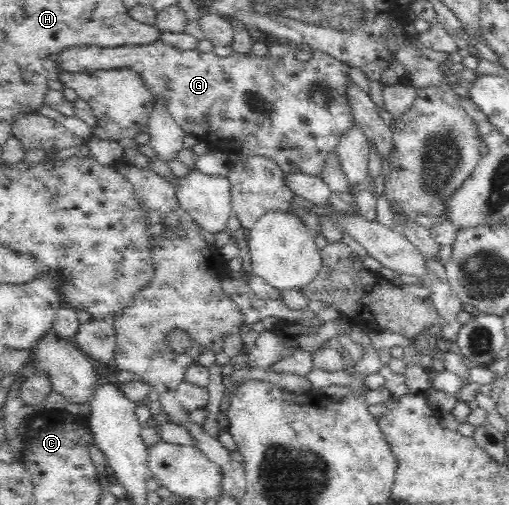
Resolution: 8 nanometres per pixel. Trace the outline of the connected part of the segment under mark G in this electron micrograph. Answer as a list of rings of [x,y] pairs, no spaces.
[[[161,40],[154,41],[153,43],[150,43],[148,45],[128,45],[128,46],[121,46],[121,47],[112,47],[112,48],[106,48],[106,47],[99,47],[99,46],[94,46],[94,45],[78,45],[78,46],[73,46],[70,48],[67,48],[64,52],[60,53],[60,57],[58,57],[58,63],[60,64],[60,67],[63,69],[65,72],[72,72],[72,73],[82,73],[82,71],[96,71],[96,69],[122,69],[122,67],[127,67],[128,69],[133,69],[134,71],[137,71],[145,81],[145,84],[147,85],[147,88],[153,93],[153,96],[156,98],[158,97],[165,97],[167,99],[167,106],[168,106],[168,111],[170,112],[170,115],[176,120],[176,123],[180,125],[182,128],[182,131],[184,133],[188,133],[188,135],[194,135],[196,137],[197,141],[204,141],[209,145],[210,148],[216,149],[220,152],[225,152],[225,153],[244,153],[245,155],[248,156],[264,156],[268,157],[271,160],[274,160],[274,163],[278,164],[280,168],[282,168],[282,171],[285,173],[294,173],[294,171],[298,171],[300,173],[307,173],[308,175],[315,175],[315,176],[320,176],[325,164],[325,161],[327,160],[327,155],[329,153],[332,153],[336,149],[336,145],[338,145],[339,138],[342,137],[342,133],[350,127],[351,122],[354,120],[352,117],[352,114],[350,114],[350,104],[346,103],[346,96],[343,95],[343,86],[346,85],[346,77],[349,77],[349,66],[344,64],[343,62],[340,62],[337,58],[331,57],[330,55],[327,55],[326,53],[314,50],[311,53],[311,58],[309,59],[308,62],[303,62],[297,59],[297,47],[296,45],[292,45],[290,43],[286,42],[277,42],[277,43],[272,43],[270,47],[268,47],[268,52],[266,52],[264,55],[268,53],[268,57],[258,57],[258,55],[255,55],[252,51],[248,55],[244,55],[244,53],[232,53],[231,55],[228,55],[228,57],[218,57],[218,55],[214,55],[213,52],[211,53],[202,53],[202,51],[198,51],[198,49],[194,50],[187,50],[187,51],[182,51],[178,50],[176,47],[173,47],[172,45],[169,45],[168,43],[164,43]]]

